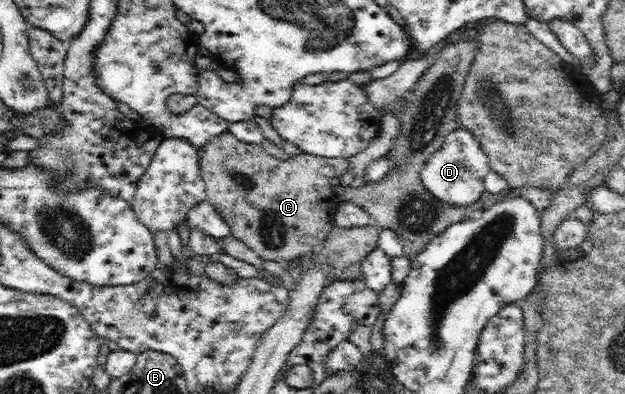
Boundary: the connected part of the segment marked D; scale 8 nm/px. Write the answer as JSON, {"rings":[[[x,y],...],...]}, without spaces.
{"rings":[[[459,127],[448,133],[441,149],[424,161],[420,171],[421,183],[433,197],[449,205],[468,207],[476,203],[485,191],[485,179],[490,170],[488,156],[478,140],[466,128]]]}

